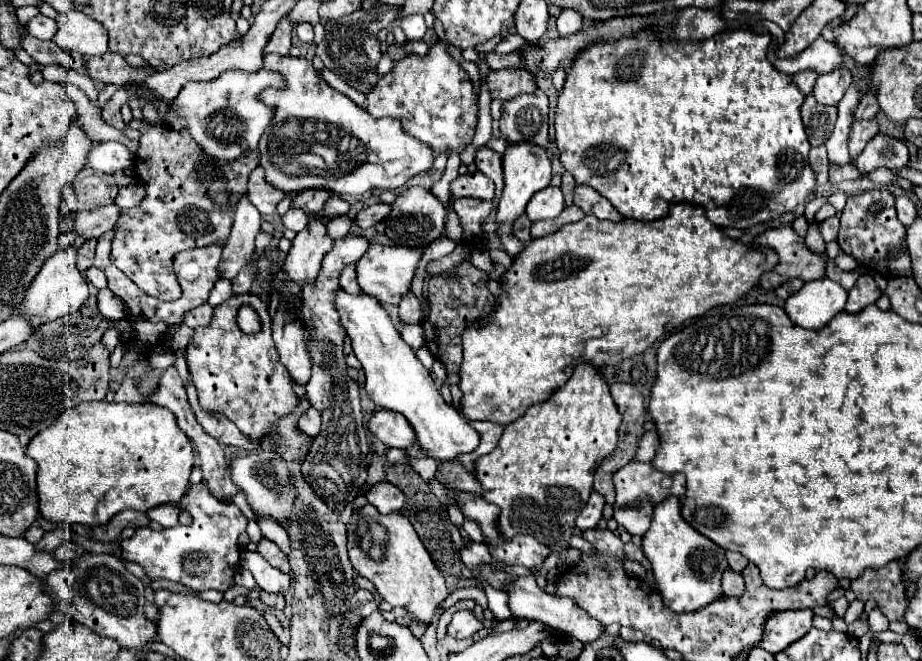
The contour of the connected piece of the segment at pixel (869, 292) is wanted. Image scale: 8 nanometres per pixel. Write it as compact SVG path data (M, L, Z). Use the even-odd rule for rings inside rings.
M863 273L857 279L857 283L853 285L853 289L849 291L849 299L847 299L845 311L847 313L859 313L867 305L873 305L879 297L881 297L881 289L877 287L875 279L869 273Z

